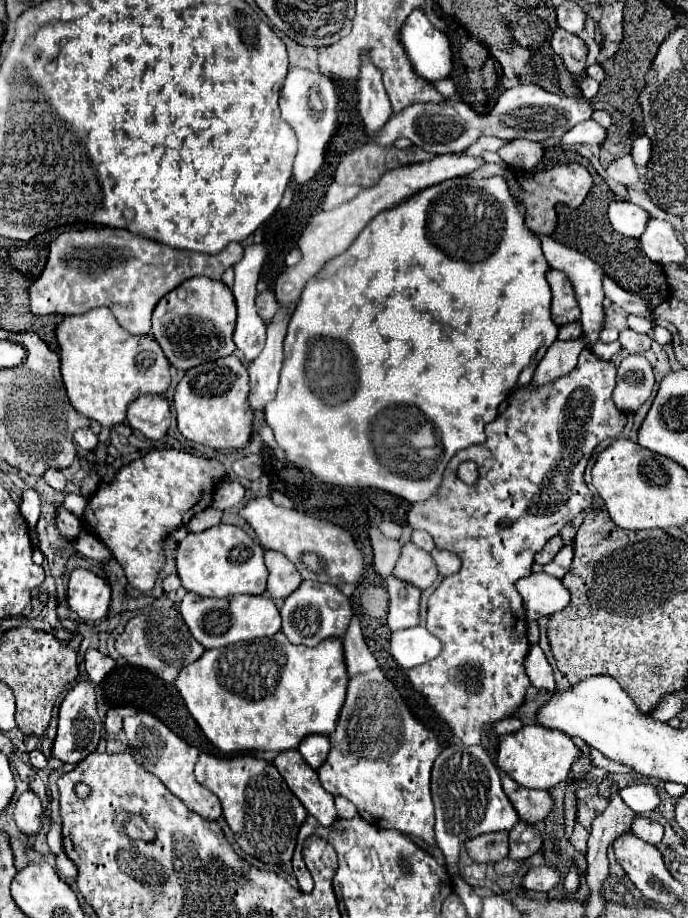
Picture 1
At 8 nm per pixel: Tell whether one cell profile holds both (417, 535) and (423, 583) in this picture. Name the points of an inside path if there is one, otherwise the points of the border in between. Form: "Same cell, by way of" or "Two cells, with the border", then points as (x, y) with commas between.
Two cells, with the border (409, 539), (416, 546), (418, 546), (418, 548), (425, 550), (427, 553), (431, 553)

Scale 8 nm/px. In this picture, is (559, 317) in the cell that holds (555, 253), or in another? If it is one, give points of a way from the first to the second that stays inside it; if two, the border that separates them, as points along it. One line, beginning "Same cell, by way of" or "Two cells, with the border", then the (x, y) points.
Two cells, with the border (550, 268), (564, 271), (564, 274), (567, 274), (567, 277), (570, 279), (578, 299), (578, 304), (580, 305), (580, 321)

